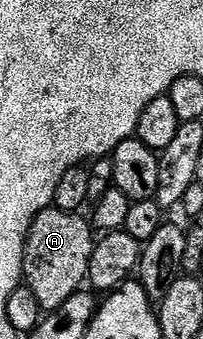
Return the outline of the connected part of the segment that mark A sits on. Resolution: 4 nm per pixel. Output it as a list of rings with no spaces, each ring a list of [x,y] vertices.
[[[43,208],[40,213],[35,214],[34,223],[26,231],[26,247],[20,274],[24,284],[36,295],[36,300],[40,300],[43,312],[58,310],[60,304],[68,300],[68,296],[79,293],[87,285],[96,231],[82,217],[81,213]]]

